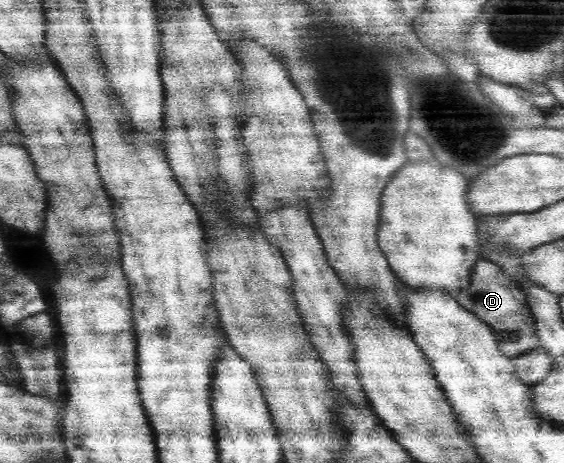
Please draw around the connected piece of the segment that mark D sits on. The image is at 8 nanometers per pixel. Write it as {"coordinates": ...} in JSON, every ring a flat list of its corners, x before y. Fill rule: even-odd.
{"coordinates":[[480,257,474,266,468,288,462,289,454,298,461,307,492,328,504,356,514,358,515,355,540,347,537,327,527,305,524,290,497,264]]}

